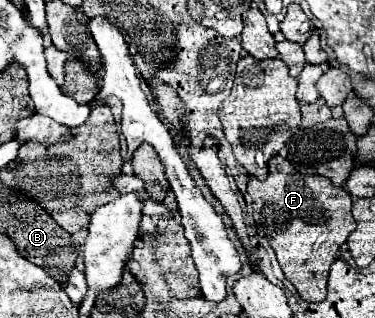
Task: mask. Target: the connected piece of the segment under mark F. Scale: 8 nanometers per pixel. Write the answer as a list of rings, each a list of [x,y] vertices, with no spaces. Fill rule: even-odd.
[[[271,158],[269,176],[263,182],[249,182],[247,192],[253,198],[257,232],[269,240],[285,278],[305,302],[323,302],[327,296],[329,266],[341,244],[357,226],[351,216],[353,198],[323,176],[291,174],[287,162],[281,158]]]

